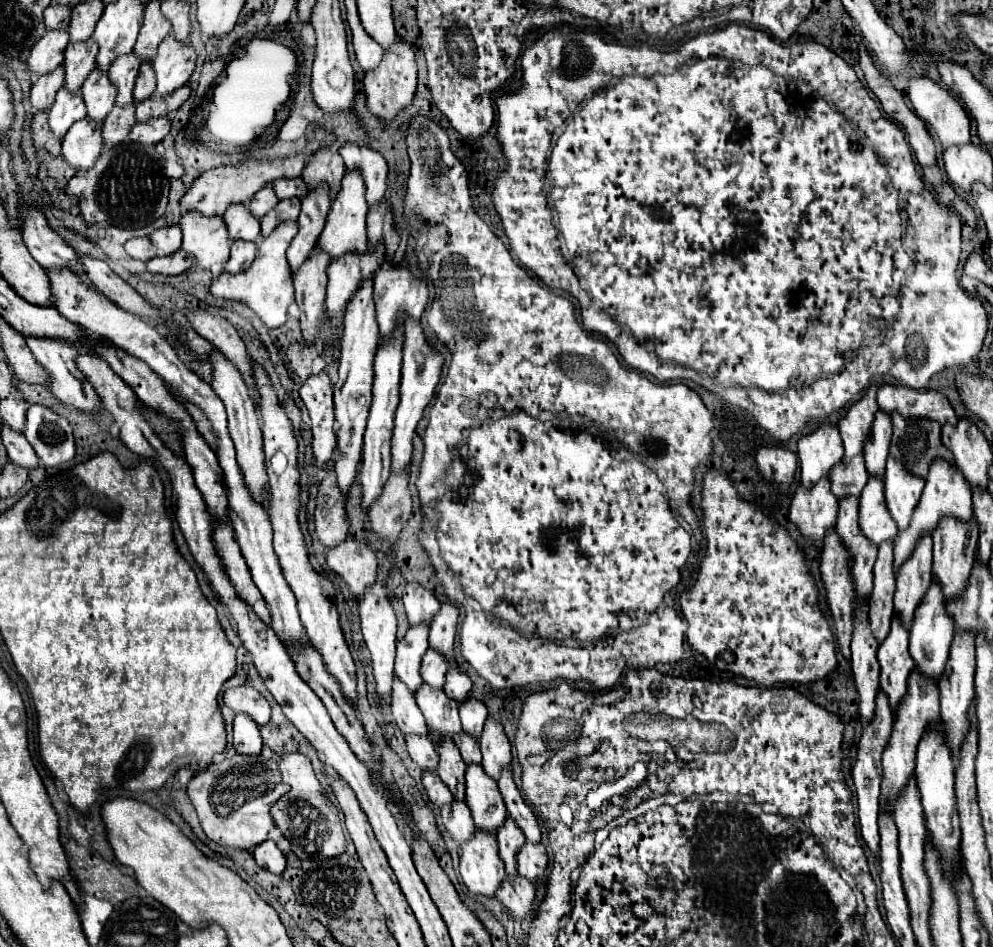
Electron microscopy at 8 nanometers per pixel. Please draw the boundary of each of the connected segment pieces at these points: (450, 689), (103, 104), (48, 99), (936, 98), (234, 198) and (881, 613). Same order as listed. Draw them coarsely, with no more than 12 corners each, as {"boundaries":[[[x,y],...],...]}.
{"boundaries":[[[448,670],[448,698],[462,704],[468,700],[472,682],[464,672]],[[94,70],[80,88],[88,120],[100,124],[114,106],[108,74]],[[62,66],[30,90],[32,112],[48,110],[62,88]],[[926,76],[910,80],[914,112],[942,148],[970,144],[964,108]],[[304,154],[208,170],[182,196],[180,214],[222,218],[266,184],[296,180]],[[892,546],[878,548],[870,628],[878,644],[888,636],[896,578]]]}

